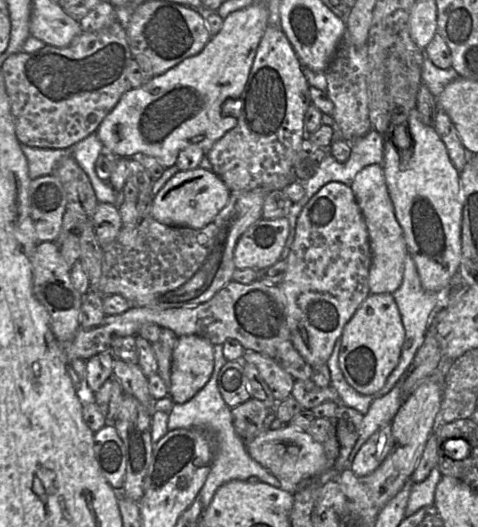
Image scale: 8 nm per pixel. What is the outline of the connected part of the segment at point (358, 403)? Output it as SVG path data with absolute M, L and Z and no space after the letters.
M341 337L335 342L332 353L327 361L327 366L330 371L330 385L337 391L340 403L354 408L365 415L374 397L372 395L359 393L346 381L339 366L340 346Z

